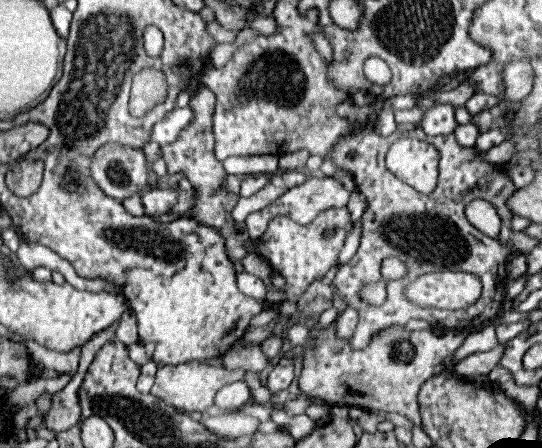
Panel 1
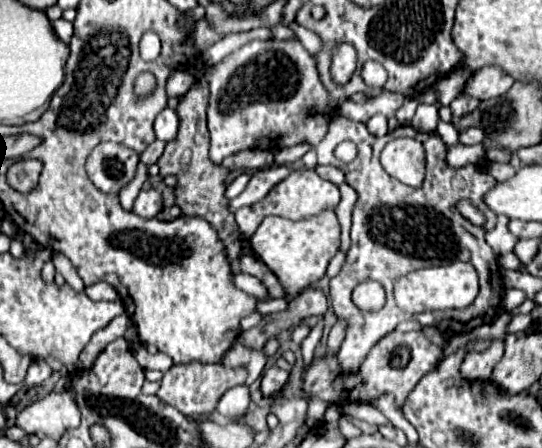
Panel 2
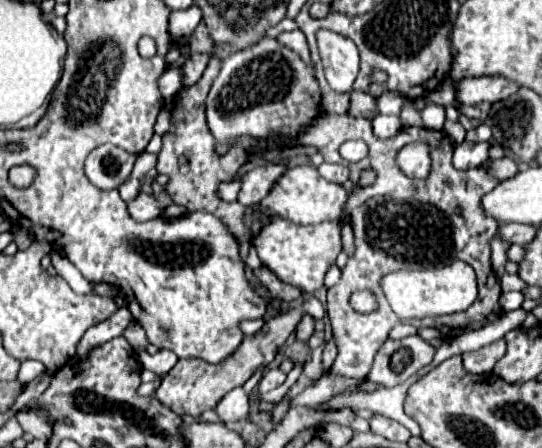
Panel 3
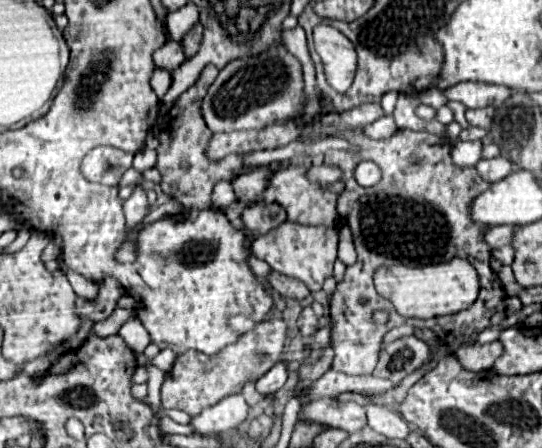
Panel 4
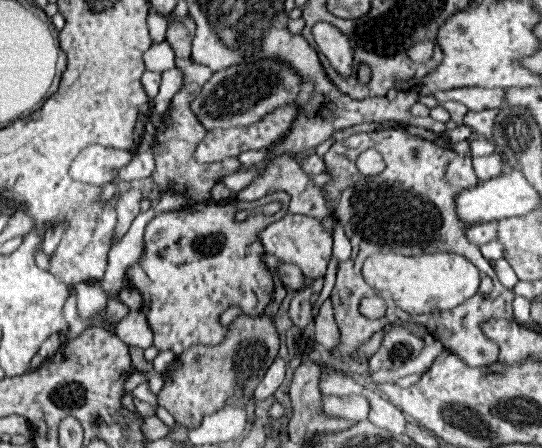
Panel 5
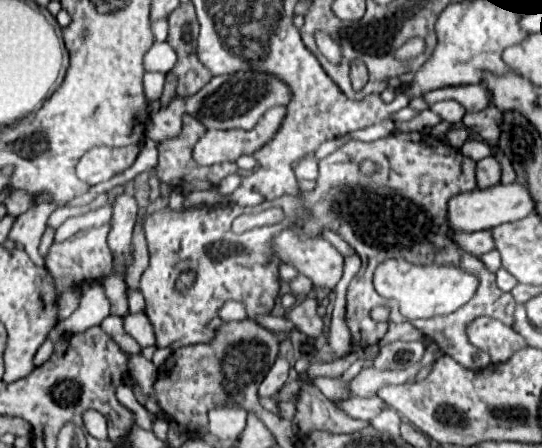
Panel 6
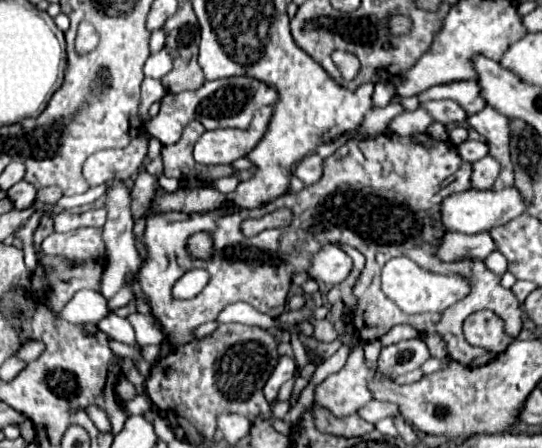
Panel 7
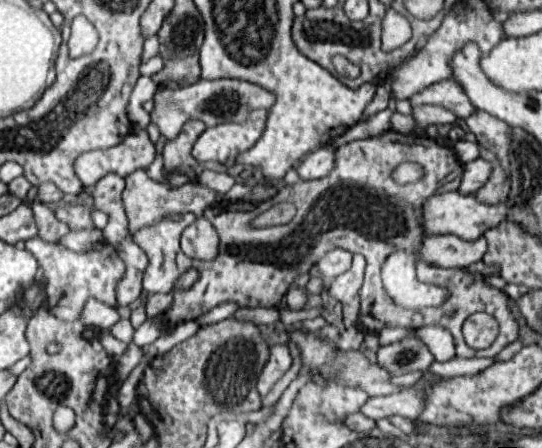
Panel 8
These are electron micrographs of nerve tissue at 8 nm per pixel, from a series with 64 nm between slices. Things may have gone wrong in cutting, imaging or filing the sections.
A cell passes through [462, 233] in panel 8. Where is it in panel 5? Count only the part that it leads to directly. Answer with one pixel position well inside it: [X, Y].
[509, 195]

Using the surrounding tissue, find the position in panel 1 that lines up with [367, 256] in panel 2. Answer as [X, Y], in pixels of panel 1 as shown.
[369, 257]

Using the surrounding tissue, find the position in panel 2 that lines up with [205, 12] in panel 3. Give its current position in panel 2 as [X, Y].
[202, 11]

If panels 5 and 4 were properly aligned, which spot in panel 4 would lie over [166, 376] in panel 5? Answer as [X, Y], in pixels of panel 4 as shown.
[166, 372]

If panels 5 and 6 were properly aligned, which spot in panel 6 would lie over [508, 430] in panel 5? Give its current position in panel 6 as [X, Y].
[499, 433]

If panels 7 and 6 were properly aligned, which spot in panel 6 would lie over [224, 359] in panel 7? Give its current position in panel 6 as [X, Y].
[219, 358]

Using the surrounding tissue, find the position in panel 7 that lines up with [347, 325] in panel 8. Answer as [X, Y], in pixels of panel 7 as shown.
[350, 327]

